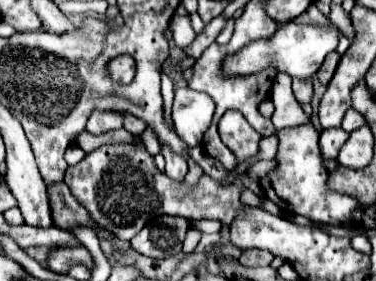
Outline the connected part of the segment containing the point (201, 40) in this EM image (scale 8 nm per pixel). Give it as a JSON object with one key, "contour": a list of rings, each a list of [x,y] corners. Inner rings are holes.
{"contour":[[[217,17],[215,21],[211,21],[209,25],[205,25],[205,29],[195,37],[195,41],[185,49],[185,55],[187,57],[193,57],[193,59],[197,59],[197,57],[201,57],[201,53],[217,39],[217,35],[219,35],[219,31],[225,27],[225,17]]]}

